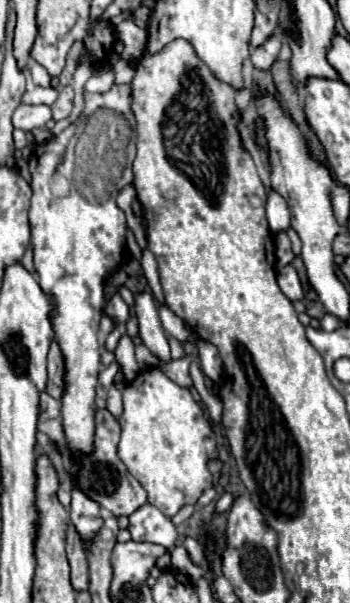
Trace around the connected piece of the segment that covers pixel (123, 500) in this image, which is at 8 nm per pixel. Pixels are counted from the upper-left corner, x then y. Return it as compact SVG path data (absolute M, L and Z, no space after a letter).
M96 410L96 438L94 438L94 452L82 456L82 468L78 472L78 486L96 500L102 508L110 510L114 516L130 516L142 504L148 502L146 490L142 484L130 476L124 462L116 454L116 446L120 440L120 426L118 420L108 410Z

